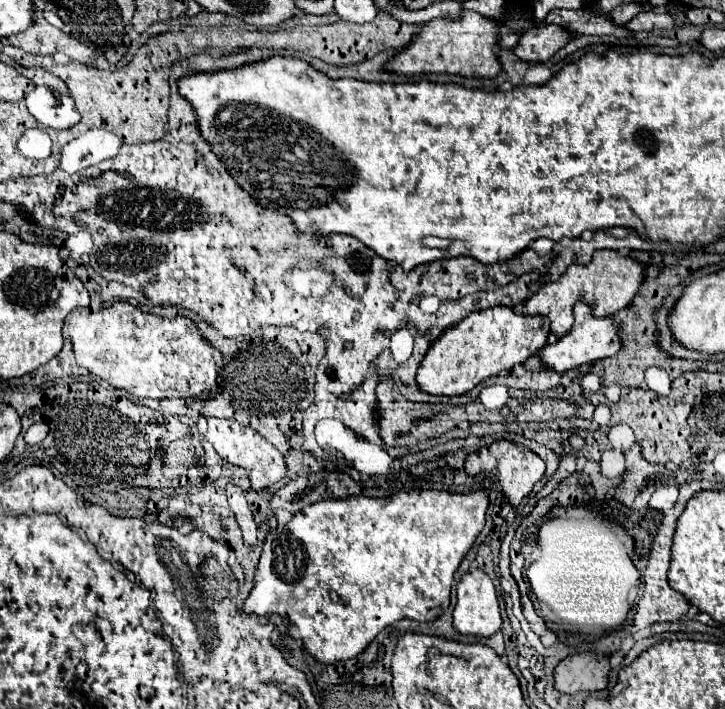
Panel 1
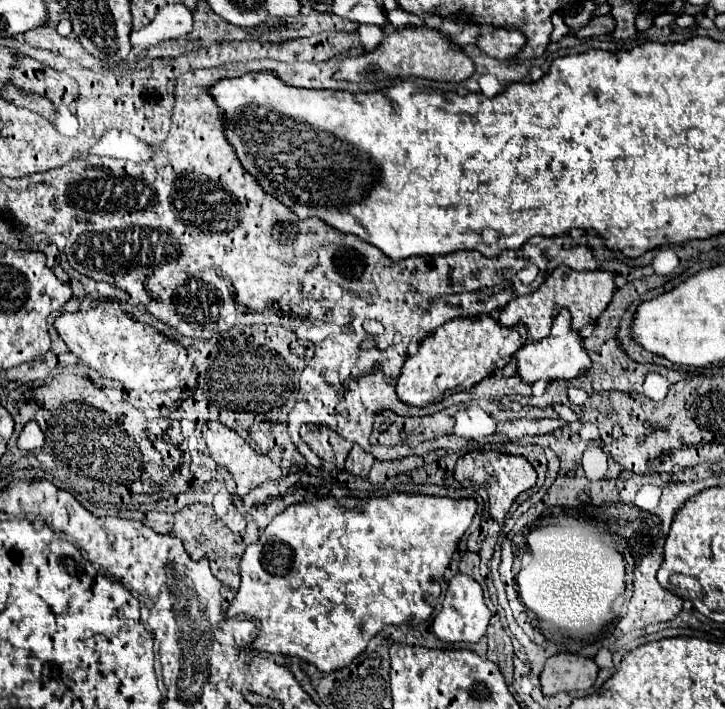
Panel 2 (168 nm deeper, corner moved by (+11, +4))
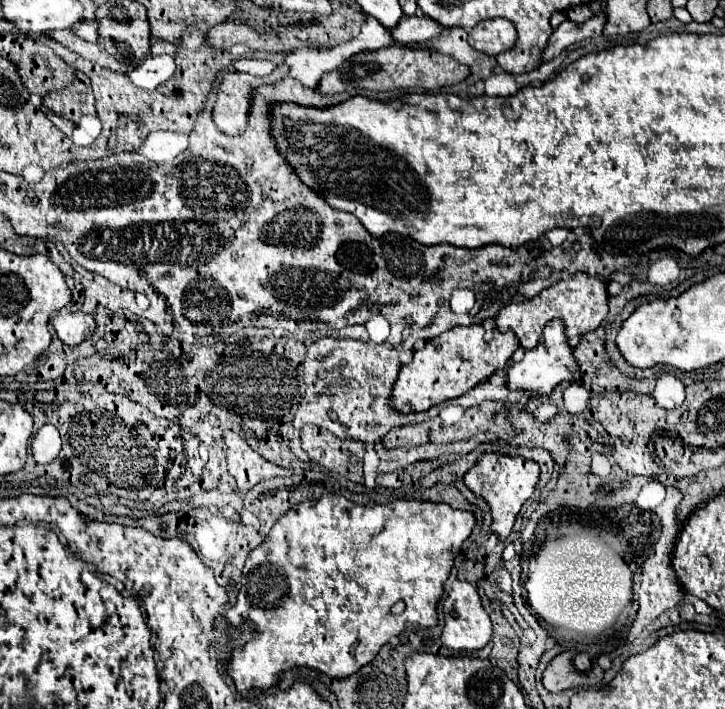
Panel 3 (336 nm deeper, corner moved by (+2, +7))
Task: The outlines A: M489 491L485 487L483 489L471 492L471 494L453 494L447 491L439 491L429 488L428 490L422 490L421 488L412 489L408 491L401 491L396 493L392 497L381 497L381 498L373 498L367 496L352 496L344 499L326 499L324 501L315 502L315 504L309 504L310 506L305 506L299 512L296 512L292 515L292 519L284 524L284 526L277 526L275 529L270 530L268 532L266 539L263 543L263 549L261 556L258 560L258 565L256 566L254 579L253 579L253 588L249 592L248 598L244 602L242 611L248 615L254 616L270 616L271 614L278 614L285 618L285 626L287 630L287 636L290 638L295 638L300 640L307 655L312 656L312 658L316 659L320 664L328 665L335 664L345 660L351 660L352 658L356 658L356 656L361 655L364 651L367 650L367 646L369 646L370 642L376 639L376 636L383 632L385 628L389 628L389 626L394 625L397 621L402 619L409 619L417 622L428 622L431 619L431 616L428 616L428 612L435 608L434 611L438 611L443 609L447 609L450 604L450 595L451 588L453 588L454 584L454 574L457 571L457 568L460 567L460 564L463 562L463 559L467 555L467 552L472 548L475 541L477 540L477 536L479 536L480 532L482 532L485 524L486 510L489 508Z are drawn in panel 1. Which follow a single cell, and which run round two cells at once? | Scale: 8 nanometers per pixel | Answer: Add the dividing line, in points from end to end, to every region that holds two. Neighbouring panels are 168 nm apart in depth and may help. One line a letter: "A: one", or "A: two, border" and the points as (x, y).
A: one

